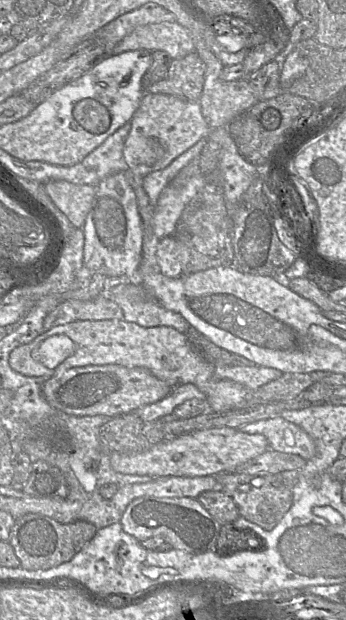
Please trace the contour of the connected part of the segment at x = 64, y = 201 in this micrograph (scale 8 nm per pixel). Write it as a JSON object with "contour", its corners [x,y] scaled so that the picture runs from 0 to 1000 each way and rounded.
{"contour":[[[185,290],[127,297],[150,326],[194,348],[217,368],[240,368],[275,318],[275,300],[228,298]]]}

